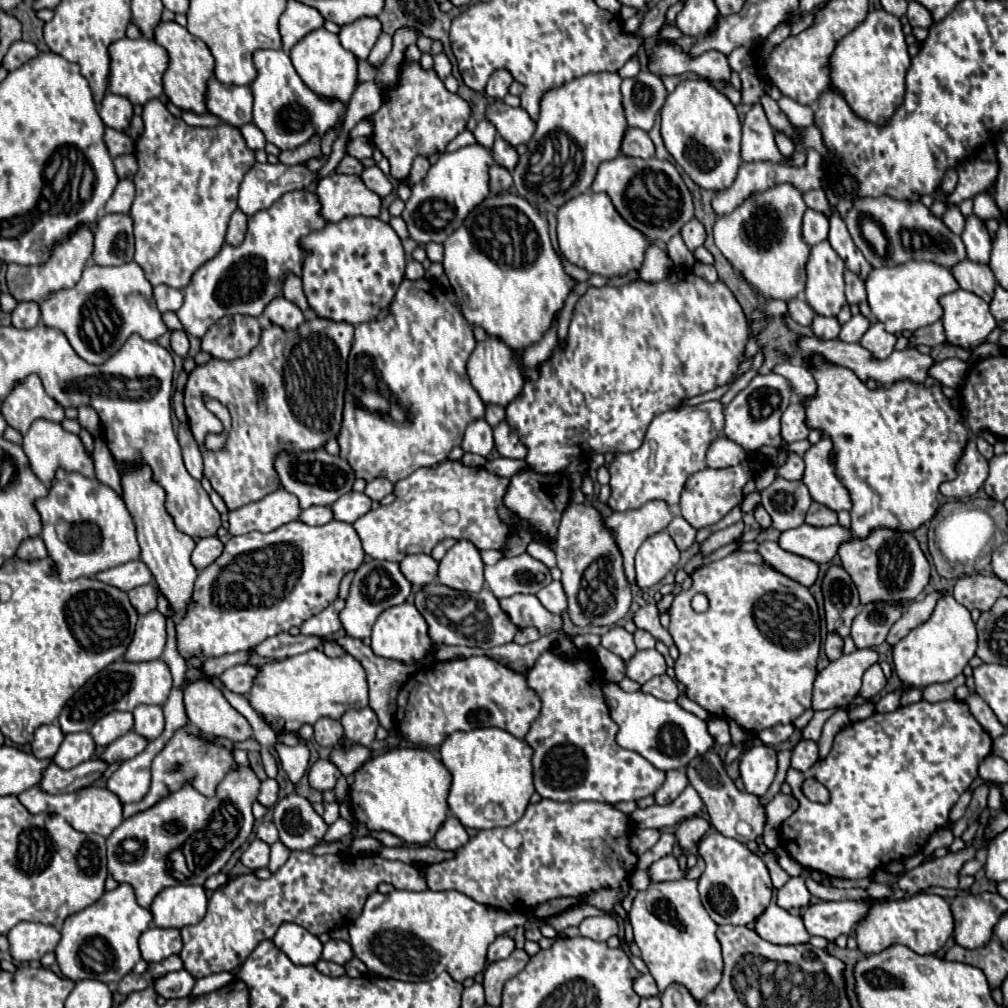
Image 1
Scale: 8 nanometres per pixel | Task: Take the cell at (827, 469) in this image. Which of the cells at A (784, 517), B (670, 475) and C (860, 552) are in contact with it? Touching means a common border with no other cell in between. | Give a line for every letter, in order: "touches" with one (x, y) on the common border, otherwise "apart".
A: touches (807, 489)
B: apart
C: apart

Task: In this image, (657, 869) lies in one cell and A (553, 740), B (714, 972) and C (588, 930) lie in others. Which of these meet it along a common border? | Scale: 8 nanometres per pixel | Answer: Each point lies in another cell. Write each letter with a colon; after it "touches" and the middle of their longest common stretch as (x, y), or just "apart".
A: apart
B: touches (667, 881)
C: apart

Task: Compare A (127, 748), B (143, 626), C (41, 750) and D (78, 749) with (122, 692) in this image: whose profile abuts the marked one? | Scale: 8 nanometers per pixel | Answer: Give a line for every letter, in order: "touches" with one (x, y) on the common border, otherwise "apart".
A: apart
B: touches (140, 661)
C: touches (60, 728)
D: touches (76, 731)

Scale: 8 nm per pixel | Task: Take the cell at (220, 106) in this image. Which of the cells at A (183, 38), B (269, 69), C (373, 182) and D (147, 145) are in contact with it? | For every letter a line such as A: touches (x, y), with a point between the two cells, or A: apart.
A: touches (205, 92)
B: touches (252, 103)
C: apart
D: touches (231, 124)

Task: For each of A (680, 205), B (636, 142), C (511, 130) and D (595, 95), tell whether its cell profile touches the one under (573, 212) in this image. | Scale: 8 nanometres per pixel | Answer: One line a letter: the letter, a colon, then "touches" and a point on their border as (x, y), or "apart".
A: touches (620, 215)
B: apart
C: apart
D: touches (571, 198)

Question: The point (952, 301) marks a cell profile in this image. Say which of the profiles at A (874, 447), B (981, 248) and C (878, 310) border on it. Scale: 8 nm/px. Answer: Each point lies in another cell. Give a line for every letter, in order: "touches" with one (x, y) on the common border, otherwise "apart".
A: apart
B: apart
C: touches (941, 305)

